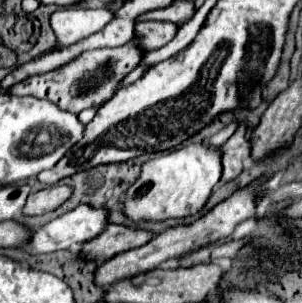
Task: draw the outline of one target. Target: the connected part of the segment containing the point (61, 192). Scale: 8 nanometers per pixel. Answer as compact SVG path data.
M51 185L41 191L35 191L27 197L23 215L43 215L49 211L55 211L59 205L63 205L71 197L71 193L73 191L67 185Z

